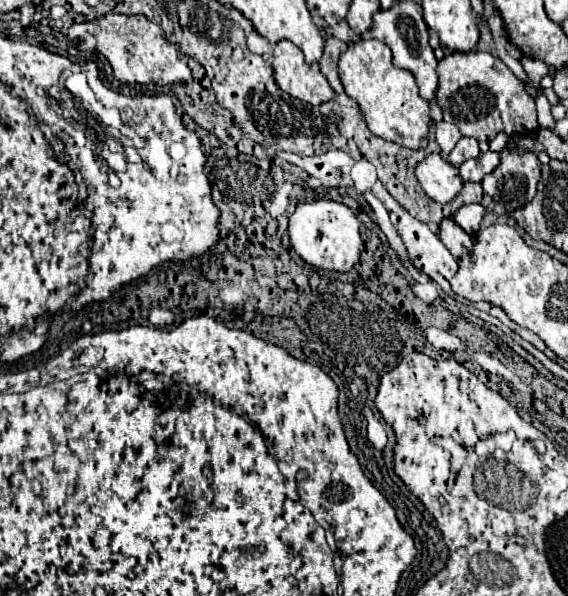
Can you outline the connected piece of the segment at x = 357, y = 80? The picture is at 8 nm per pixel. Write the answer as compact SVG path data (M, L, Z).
M359 40L351 44L339 58L339 78L347 96L357 100L369 130L375 136L391 140L411 150L427 146L429 134L429 102L419 98L417 84L411 72L393 66L391 50L381 40Z

